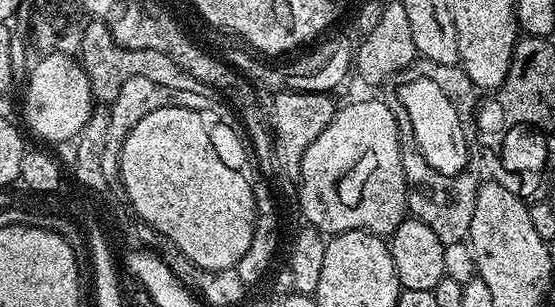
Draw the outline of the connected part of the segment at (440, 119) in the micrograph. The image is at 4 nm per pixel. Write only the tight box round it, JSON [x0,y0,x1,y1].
[399,79,471,176]

